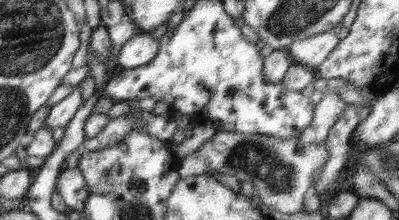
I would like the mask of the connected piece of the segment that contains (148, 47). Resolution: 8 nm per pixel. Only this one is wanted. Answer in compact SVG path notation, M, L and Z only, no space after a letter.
M143 32L123 47L119 61L125 69L144 67L157 58L159 50L157 37L152 32Z

